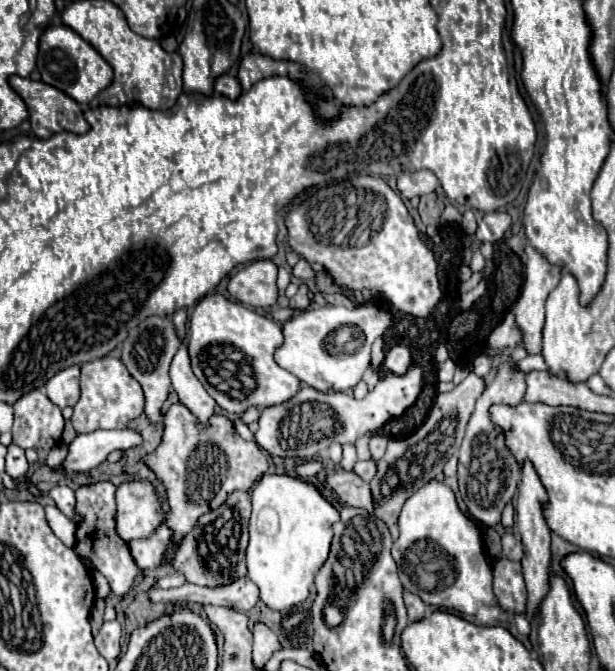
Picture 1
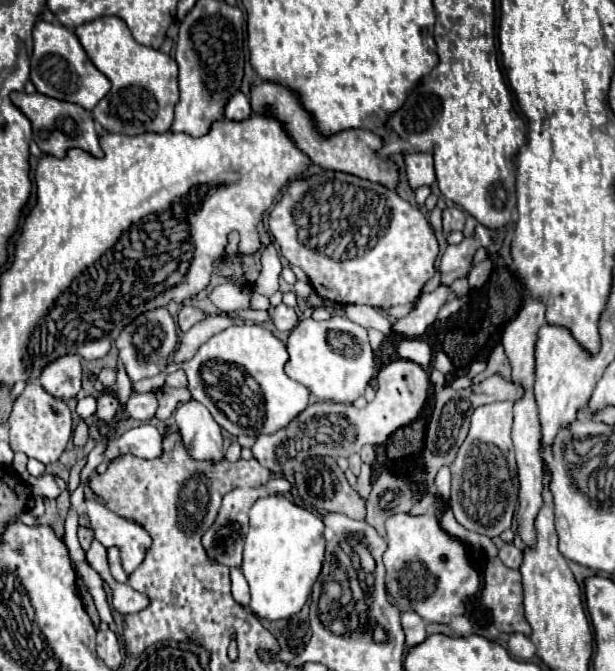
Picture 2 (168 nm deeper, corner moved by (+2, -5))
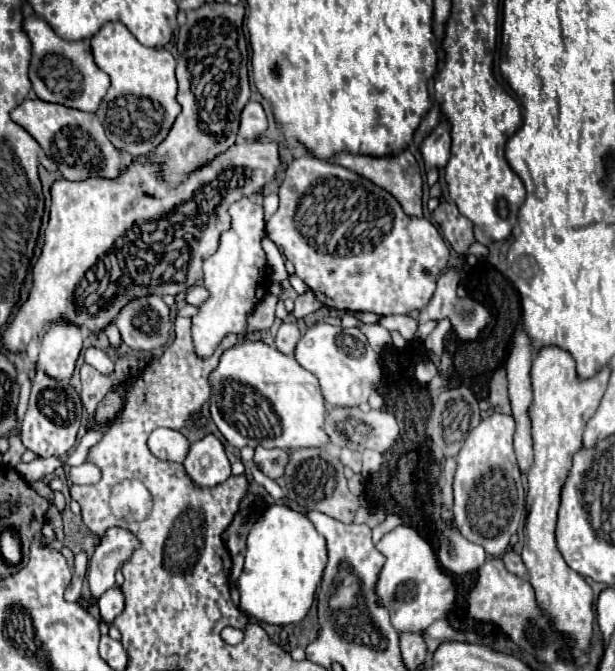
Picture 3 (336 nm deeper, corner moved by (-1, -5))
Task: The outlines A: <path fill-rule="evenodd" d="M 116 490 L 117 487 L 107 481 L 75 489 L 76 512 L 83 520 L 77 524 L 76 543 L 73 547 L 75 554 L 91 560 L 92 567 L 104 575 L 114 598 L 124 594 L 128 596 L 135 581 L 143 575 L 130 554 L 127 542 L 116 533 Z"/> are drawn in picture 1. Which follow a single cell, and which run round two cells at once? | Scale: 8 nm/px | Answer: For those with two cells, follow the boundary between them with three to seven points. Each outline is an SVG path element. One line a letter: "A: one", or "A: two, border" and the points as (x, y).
A: one

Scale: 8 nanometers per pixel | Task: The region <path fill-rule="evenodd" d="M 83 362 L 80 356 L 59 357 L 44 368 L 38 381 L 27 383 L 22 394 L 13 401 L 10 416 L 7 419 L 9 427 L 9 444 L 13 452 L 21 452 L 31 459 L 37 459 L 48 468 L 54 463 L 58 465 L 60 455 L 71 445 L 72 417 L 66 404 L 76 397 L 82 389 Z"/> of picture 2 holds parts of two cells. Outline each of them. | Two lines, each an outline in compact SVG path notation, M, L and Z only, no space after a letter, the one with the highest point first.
M80 356L59 357L44 368L38 381L56 399L70 401L82 389L85 372L82 373L80 364L83 365Z
M39 381L27 383L22 394L13 401L10 416L9 444L13 452L21 452L31 459L37 459L48 468L54 463L58 465L60 455L71 445L72 417L71 412L61 399L50 395Z

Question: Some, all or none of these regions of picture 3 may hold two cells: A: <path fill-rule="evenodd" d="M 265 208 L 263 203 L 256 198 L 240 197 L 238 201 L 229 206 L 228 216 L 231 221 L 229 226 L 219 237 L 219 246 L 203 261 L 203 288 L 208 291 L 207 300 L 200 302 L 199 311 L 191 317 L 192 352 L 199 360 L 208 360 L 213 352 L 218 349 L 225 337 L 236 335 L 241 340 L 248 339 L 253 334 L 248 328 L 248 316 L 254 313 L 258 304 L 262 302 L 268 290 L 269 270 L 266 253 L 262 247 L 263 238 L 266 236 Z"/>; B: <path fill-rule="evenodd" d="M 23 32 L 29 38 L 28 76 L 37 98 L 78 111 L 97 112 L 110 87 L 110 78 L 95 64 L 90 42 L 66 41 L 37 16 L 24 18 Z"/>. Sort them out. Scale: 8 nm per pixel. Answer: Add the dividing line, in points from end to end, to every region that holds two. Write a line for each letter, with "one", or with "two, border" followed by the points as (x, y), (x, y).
A: one
B: one

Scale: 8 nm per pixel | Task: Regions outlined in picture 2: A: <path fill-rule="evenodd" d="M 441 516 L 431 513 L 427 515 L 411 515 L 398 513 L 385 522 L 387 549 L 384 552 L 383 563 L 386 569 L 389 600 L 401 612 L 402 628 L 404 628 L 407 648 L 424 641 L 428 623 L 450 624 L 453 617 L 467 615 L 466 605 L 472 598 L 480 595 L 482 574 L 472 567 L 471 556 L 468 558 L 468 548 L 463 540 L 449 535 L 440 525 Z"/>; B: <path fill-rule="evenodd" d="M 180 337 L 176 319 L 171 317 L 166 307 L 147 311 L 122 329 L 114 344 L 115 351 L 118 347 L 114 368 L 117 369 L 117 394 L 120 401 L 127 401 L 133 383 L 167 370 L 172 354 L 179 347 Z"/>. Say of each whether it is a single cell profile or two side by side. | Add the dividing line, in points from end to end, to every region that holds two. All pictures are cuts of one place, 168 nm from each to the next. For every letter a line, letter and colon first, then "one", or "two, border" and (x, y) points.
A: two, border (401, 612), (404, 610), (414, 610), (427, 623)
B: two, border (116, 360), (120, 362), (132, 383)

